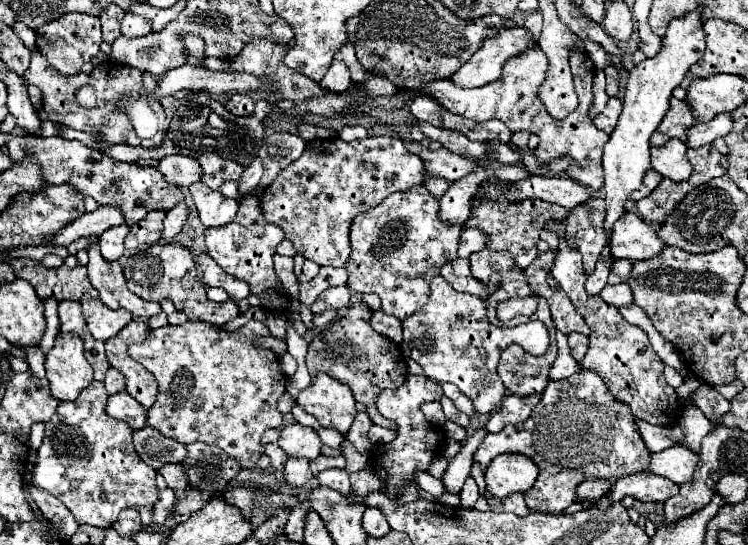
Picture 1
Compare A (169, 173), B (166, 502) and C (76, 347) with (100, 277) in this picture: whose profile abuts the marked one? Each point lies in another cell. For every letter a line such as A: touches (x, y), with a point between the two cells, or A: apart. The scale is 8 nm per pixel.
A: apart
B: apart
C: apart

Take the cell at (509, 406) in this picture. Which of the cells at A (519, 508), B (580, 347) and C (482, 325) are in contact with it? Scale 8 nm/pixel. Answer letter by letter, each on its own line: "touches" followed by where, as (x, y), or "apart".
A: apart
B: apart
C: touches (500, 404)

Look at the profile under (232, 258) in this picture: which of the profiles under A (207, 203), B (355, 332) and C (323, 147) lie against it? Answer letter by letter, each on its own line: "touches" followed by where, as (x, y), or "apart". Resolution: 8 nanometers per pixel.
A: touches (227, 223)
B: apart
C: touches (269, 221)

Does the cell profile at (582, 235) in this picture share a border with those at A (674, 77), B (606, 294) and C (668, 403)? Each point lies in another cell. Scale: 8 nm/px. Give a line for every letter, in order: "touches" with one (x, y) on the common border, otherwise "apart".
A: touches (605, 215)
B: apart
C: touches (574, 248)

